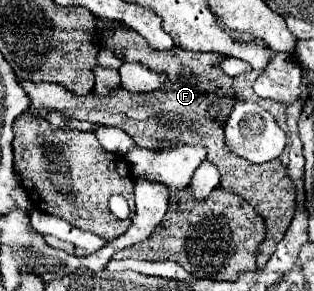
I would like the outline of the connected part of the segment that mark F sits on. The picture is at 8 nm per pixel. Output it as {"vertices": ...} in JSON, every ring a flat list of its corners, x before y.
{"vertices":[[97,19,95,29,99,33,101,45,113,51,125,63,143,63,155,73,163,73,167,81,151,93,131,95,123,89,111,93,109,97,95,97,95,93,87,97,75,97,67,93,61,85,55,83,31,83,21,81,19,85,29,97,29,115,45,119,47,113,59,111,71,119,83,119,105,127,119,127,125,131,139,147,159,149,161,145,203,145,207,149,207,161,213,163,221,171,221,189,227,189,241,199,245,199,253,209,265,219,267,237,257,251,257,267,263,267,279,239,283,239,293,215,295,215,295,183,287,175,285,165,279,159,273,159,265,165,253,165,247,159,237,157,225,145,223,125,217,117,209,115,209,107,219,103,223,97,233,97,233,79,219,69,219,63,225,55,219,53,193,53,173,47,169,51,157,51,147,45,147,41,137,35,133,29,123,23,107,23]]}

